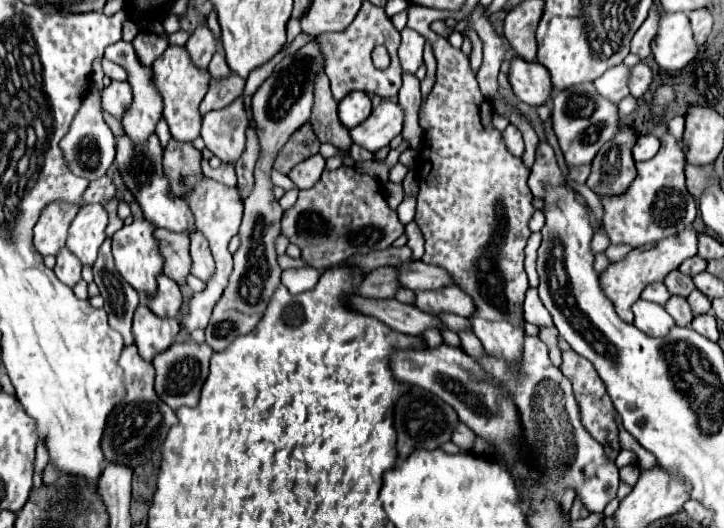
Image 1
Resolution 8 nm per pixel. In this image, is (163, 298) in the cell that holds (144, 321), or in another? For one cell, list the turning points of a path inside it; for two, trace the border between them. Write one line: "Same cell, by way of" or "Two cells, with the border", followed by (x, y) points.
Two cells, with the border (144, 301), (146, 305), (149, 306), (149, 308), (155, 314), (157, 314), (157, 316), (176, 318)

